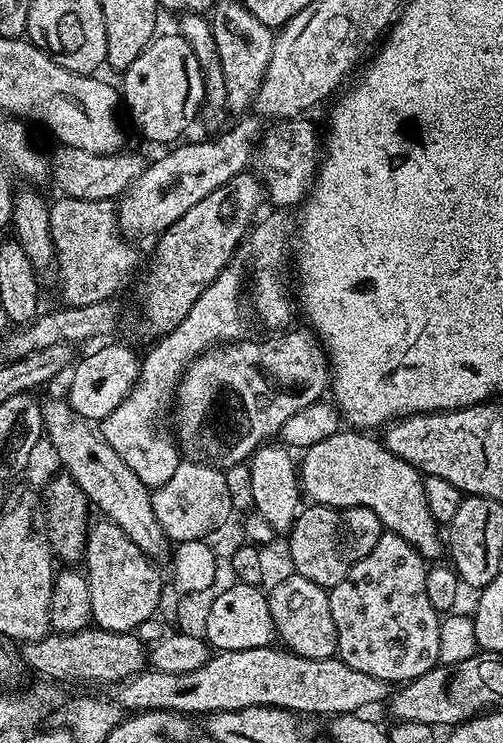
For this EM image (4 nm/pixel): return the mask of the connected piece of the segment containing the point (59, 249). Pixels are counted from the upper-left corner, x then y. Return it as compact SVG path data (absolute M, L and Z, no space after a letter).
M65 195L58 198L51 203L49 212L63 303L73 308L113 299L136 268L136 252L127 244L116 221L117 205L111 200L79 200Z

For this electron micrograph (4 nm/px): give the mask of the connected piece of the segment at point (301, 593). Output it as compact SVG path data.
M289 574L280 580L267 593L270 606L270 618L274 618L274 626L279 643L285 649L302 658L333 658L336 651L336 631L334 630L334 614L330 614L329 589L323 584L315 584L310 578L302 578Z

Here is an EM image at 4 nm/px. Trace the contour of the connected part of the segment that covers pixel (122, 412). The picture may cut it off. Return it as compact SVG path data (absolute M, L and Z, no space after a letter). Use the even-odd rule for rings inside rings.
M272 211L276 212L270 213L261 224L259 221L240 241L236 247L236 254L232 257L232 263L225 266L222 274L218 274L218 278L214 278L214 282L210 282L210 286L206 286L206 290L202 290L198 302L194 302L194 306L190 306L190 314L186 314L186 318L182 318L182 322L178 322L178 326L174 326L174 330L163 333L157 339L160 341L148 353L143 353L140 361L140 377L136 380L136 385L128 392L128 397L102 422L104 439L110 446L114 446L114 450L118 450L118 458L122 458L126 462L126 466L130 466L130 470L134 470L134 474L138 474L138 478L142 478L142 482L150 490L158 489L166 482L170 482L174 470L178 470L178 466L182 463L182 453L179 447L169 433L168 436L164 433L164 428L160 425L160 415L164 411L167 413L173 403L176 395L176 383L184 375L188 364L195 356L199 356L208 348L215 348L217 344L235 342L245 335L244 312L240 309L240 283L243 282L244 275L251 270L252 260L257 259L256 273L252 276L252 284L254 287L260 288L260 316L264 319L265 326L272 328L268 330L280 330L291 325L288 323L292 320L292 308L294 312L294 296L293 293L292 296L288 293L288 288L284 285L284 276L280 271L284 268L284 259L287 256L289 259L290 256L290 241L294 236L294 220L293 217L292 220L288 217L287 211Z

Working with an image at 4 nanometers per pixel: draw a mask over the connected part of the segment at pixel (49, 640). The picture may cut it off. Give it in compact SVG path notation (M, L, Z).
M89 626L78 630L77 632L52 632L49 635L43 636L40 640L29 640L23 645L22 648L22 660L28 668L32 667L34 671L37 672L37 677L47 678L52 682L60 682L56 680L89 680L92 684L105 684L105 686L111 686L117 684L119 680L125 680L130 678L136 672L145 671L146 668L146 644L143 644L142 641L136 637L136 634L132 632L108 632L105 628L97 628L95 626Z

